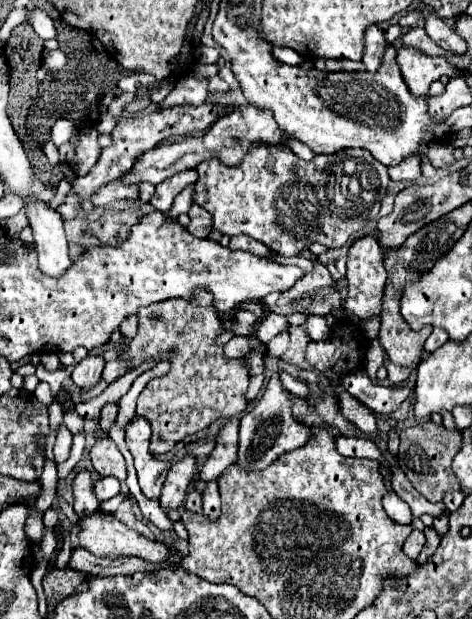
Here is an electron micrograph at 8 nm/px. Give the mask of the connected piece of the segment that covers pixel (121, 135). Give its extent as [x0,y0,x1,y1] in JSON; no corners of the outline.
[56,104,218,222]

